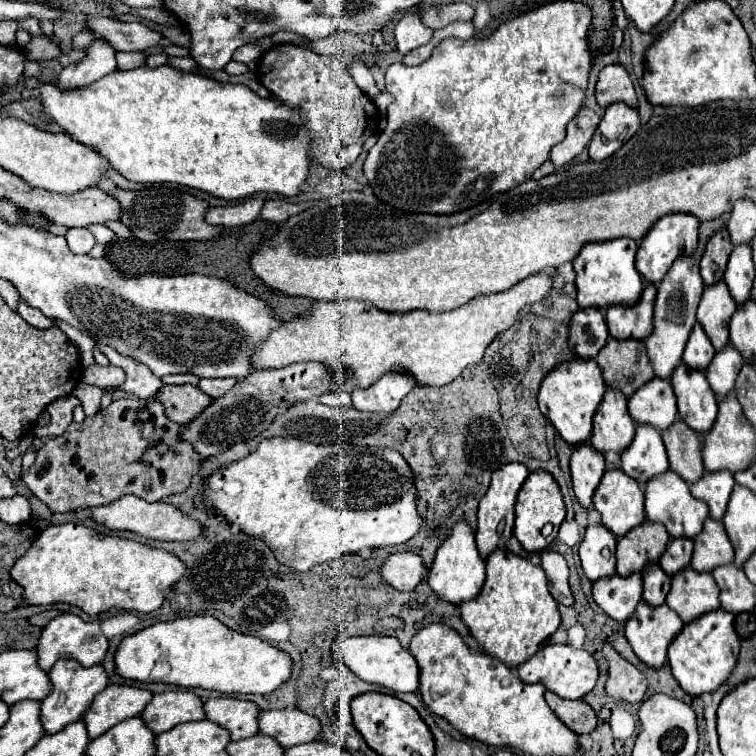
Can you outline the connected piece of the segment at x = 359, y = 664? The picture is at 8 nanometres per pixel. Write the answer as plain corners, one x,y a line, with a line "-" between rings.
339,635
335,637
333,645
333,659
343,663
349,671
353,671
359,679
377,683
383,687
389,687
393,691
417,691
419,687
419,669
413,655
409,655
407,649
401,647
401,643
395,637
387,635

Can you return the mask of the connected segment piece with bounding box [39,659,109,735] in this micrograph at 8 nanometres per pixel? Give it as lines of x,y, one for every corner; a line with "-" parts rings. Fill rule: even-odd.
59,659
51,667
51,671
47,675
49,675
49,681
51,681
51,691
41,701
41,715
39,715
41,717
41,725
43,725
43,731
47,735
61,731
71,721
79,721
83,717
83,711
87,711
89,699
93,699
109,683
107,681
107,675
105,675
105,669
101,665
83,667
75,659

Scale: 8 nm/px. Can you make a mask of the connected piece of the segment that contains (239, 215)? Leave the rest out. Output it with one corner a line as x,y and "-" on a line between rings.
251,197
251,199
237,203
237,205
207,209
205,221
215,227
243,227
259,217
261,207
263,207
263,199

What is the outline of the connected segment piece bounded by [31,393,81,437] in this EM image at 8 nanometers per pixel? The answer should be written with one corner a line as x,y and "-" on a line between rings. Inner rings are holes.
73,393
53,401
51,403
51,423
49,425
37,425
31,435
33,437
55,437
55,435
61,435
65,431
65,427
69,425
69,415
73,413
73,409
77,405
81,405
81,401

